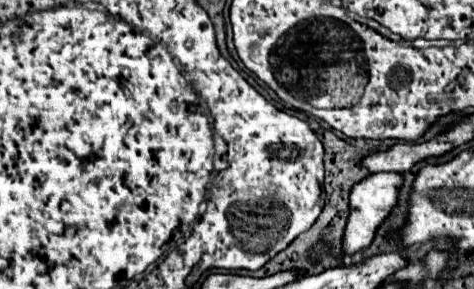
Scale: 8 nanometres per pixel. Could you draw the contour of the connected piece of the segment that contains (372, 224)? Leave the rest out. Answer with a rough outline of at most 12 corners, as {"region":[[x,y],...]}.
{"region":[[403,173],[351,189],[345,255],[369,247],[397,205]]}

